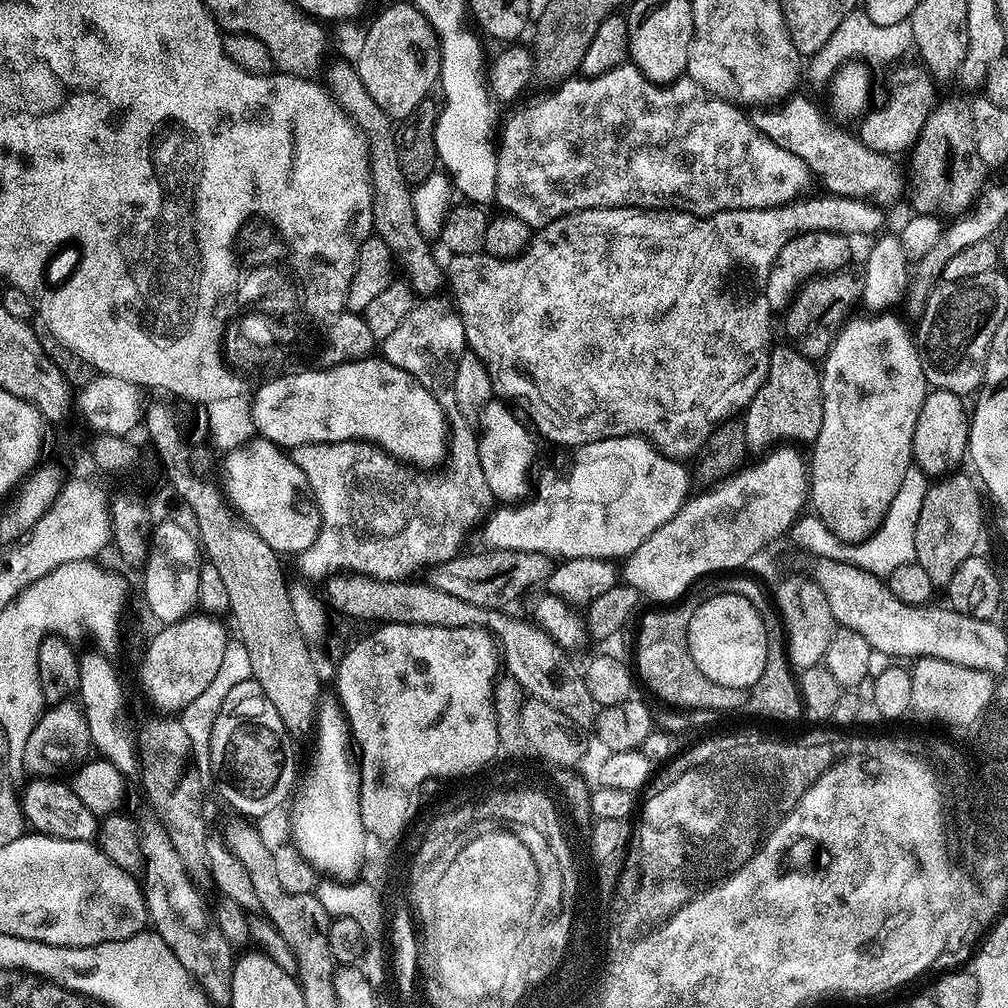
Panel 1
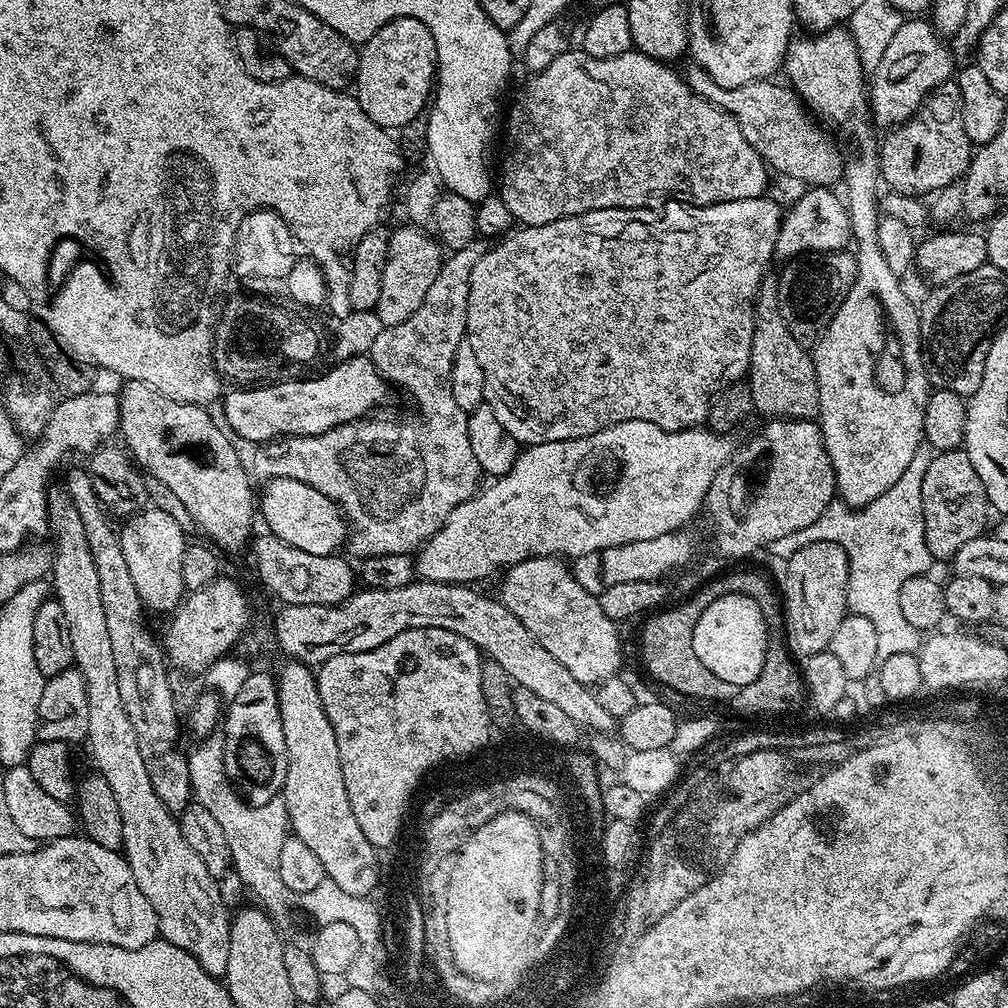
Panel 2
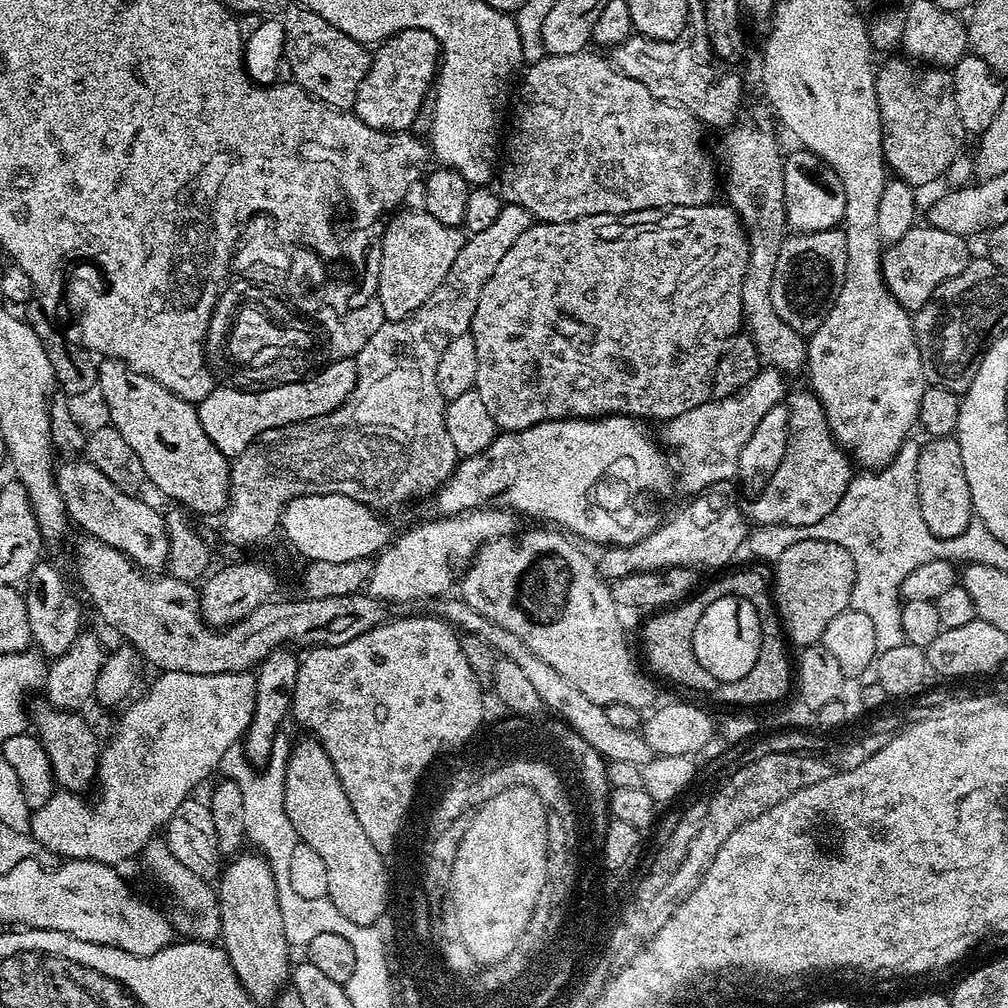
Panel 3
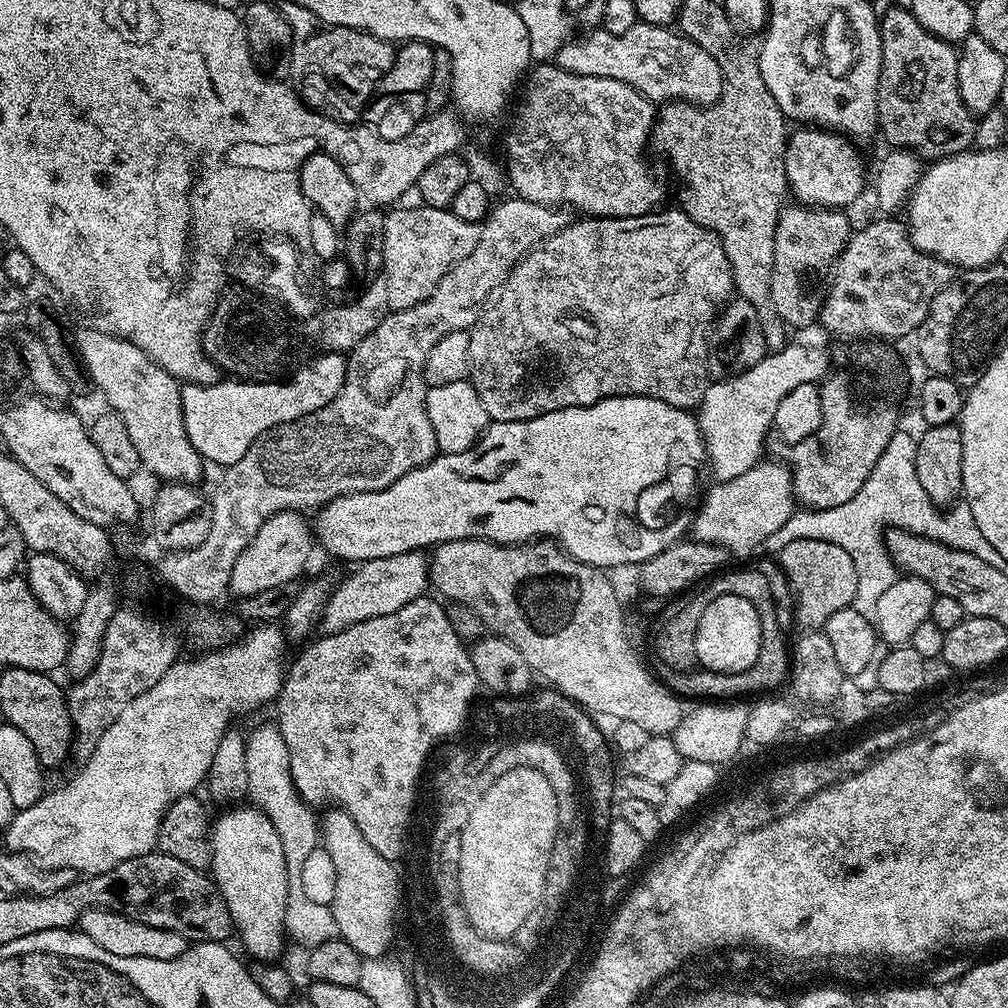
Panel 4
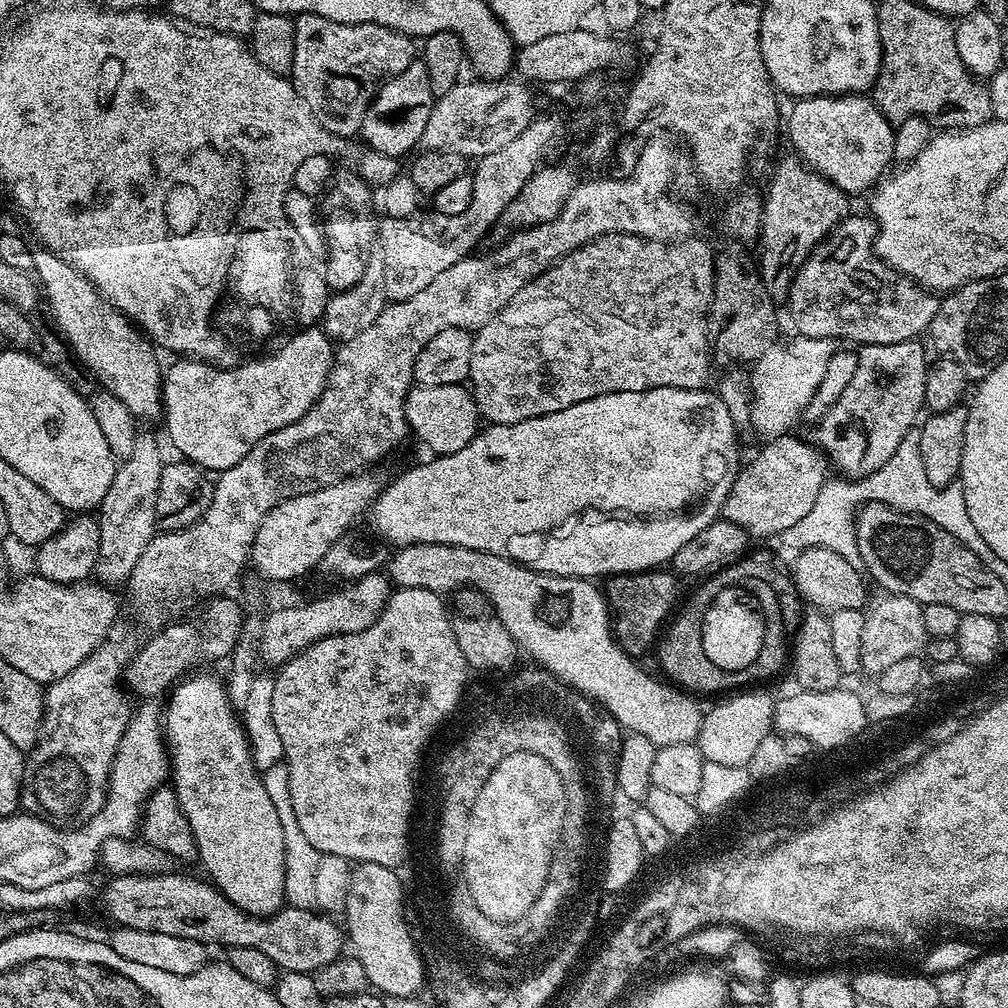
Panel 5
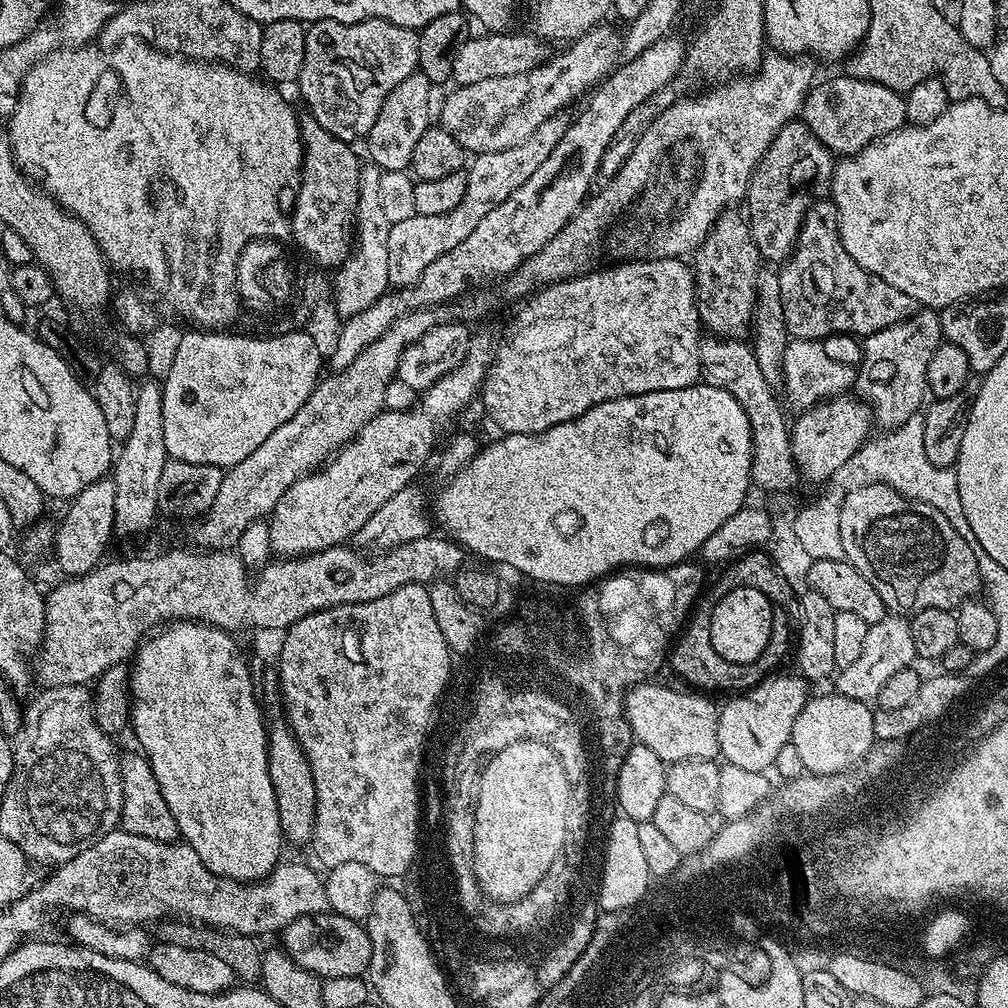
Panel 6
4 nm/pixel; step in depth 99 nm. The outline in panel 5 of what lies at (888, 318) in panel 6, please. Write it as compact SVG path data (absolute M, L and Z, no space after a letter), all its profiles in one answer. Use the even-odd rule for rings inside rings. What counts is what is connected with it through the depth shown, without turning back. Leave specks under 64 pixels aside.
M849 214L845 216L844 219L833 228L827 240L822 241L806 258L804 265L796 271L796 277L792 280L791 286L788 287L786 305L788 304L788 312L792 315L792 324L796 327L793 329L795 329L799 335L809 336L810 338L822 338L823 340L832 342L837 342L836 340L853 340L854 345L861 346L866 344L906 342L907 340L915 340L923 337L925 333L927 333L934 314L938 314L941 297L929 292L927 288L923 288L921 284L911 280L909 276L903 276L901 272L896 272L885 260L880 259L880 257L876 255L876 249L874 247L876 243L876 230L876 221L872 219L871 215L864 214L864 216L855 216L855 214Z

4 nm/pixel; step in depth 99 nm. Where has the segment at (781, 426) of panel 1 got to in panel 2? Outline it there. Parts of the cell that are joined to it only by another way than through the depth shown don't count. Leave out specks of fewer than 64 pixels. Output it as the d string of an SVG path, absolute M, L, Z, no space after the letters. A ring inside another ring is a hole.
M765 275L756 295L754 338L750 346L750 362L746 383L753 395L753 406L764 418L778 420L816 420L820 410L818 378L809 349L790 334L790 326L782 322L778 310L777 277Z

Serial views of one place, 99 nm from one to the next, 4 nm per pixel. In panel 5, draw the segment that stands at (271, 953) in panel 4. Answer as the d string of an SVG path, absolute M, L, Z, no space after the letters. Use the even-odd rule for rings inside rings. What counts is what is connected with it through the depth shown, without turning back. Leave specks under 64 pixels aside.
M204 674L189 675L171 689L172 697L162 716L170 749L170 776L173 781L176 779L176 797L190 822L190 830L194 830L194 842L198 842L198 864L208 871L207 879L243 912L267 918L286 904L282 822L278 822L278 810L274 810L265 777L257 771L252 760L252 747L241 717L228 700L225 683L218 682L214 676L200 675Z

